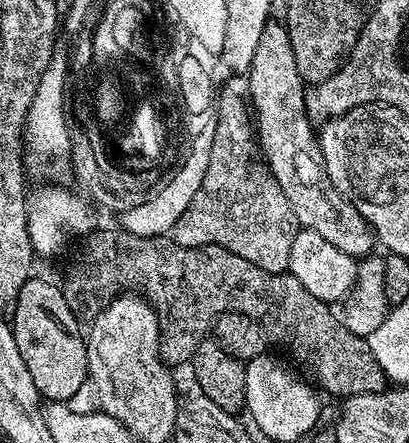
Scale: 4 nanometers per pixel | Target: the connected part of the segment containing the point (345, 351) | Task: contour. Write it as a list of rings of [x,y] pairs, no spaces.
[[[98,228],[81,244],[81,255],[74,260],[73,267],[66,272],[65,282],[63,281],[67,308],[71,308],[71,312],[78,320],[92,320],[99,316],[99,312],[103,312],[105,305],[122,292],[132,292],[144,298],[157,314],[161,333],[159,336],[161,361],[170,368],[181,366],[184,362],[186,365],[192,359],[195,348],[199,343],[206,341],[213,323],[220,314],[239,312],[243,316],[251,316],[251,320],[261,325],[261,331],[266,339],[272,345],[274,342],[275,345],[282,346],[306,370],[304,373],[322,391],[325,389],[329,394],[338,394],[338,399],[344,400],[356,394],[377,394],[386,389],[385,373],[378,368],[366,339],[355,336],[343,326],[334,307],[311,296],[311,292],[307,292],[307,288],[303,288],[303,284],[299,284],[299,280],[295,280],[293,274],[263,272],[263,268],[243,260],[243,256],[235,256],[235,252],[227,248],[181,246],[169,236],[144,238],[129,234],[123,228],[117,230]]]

